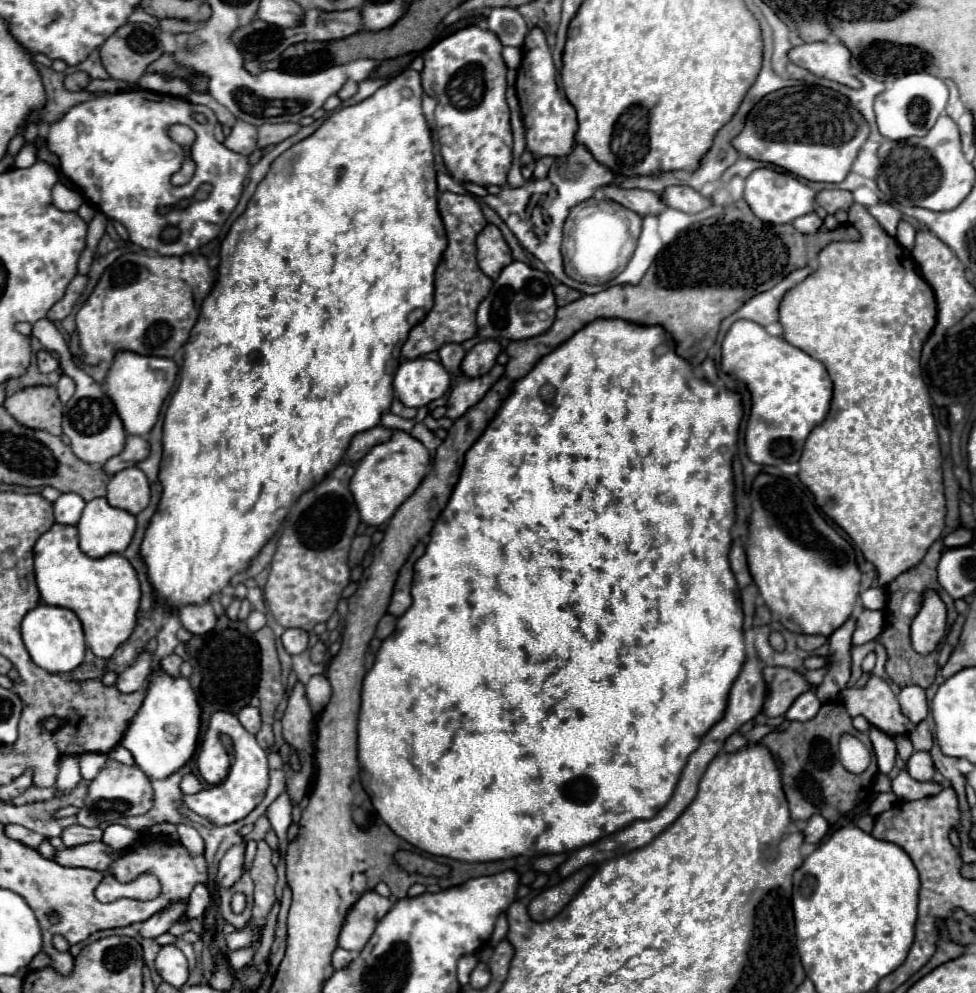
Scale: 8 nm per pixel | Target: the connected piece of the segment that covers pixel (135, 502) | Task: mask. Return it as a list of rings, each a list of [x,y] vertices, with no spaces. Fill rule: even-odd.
[[[126,468],[114,474],[108,482],[108,502],[114,508],[126,510],[130,514],[142,512],[150,502],[150,484],[142,470]]]

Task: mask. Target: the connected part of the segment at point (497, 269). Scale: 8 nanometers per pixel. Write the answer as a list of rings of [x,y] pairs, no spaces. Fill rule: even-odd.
[[[488,224],[480,234],[478,234],[478,266],[480,270],[490,276],[492,280],[498,278],[504,266],[512,262],[512,252],[498,230],[498,226]]]

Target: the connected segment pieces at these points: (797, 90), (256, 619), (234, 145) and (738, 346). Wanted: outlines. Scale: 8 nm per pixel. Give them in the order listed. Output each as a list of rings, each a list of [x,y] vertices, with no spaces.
[[[798,84],[790,88],[782,88],[776,92],[766,94],[746,116],[746,124],[742,132],[732,140],[732,146],[754,160],[770,162],[774,166],[780,166],[800,178],[812,180],[812,182],[842,182],[846,174],[852,168],[852,162],[856,160],[858,150],[866,142],[870,134],[870,128],[862,114],[850,104],[846,96],[840,92],[834,92],[830,88],[812,86],[812,84]]]
[[[252,610],[250,616],[246,618],[246,624],[248,624],[248,628],[252,632],[256,632],[256,630],[260,630],[260,628],[266,626],[266,616],[262,612],[258,612],[258,610]]]
[[[238,120],[230,132],[230,136],[224,140],[224,146],[232,152],[238,152],[238,154],[244,154],[248,156],[250,152],[256,150],[256,138],[258,138],[258,132],[256,132],[256,126],[250,126],[248,122],[242,122]]]
[[[738,320],[732,324],[732,328],[728,330],[722,342],[722,370],[746,382],[752,392],[752,412],[746,426],[746,450],[748,450],[750,460],[756,464],[768,464],[768,466],[780,466],[784,462],[798,462],[806,436],[810,434],[814,426],[824,422],[830,410],[832,380],[824,364],[808,356],[800,348],[788,344],[784,338],[770,336],[764,330],[764,326],[758,326],[756,322]]]

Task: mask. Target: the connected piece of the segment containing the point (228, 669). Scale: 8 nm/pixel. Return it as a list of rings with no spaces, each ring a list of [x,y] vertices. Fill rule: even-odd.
[[[226,614],[218,618],[216,628],[204,638],[192,636],[186,642],[186,652],[190,656],[190,664],[194,668],[190,682],[198,694],[202,706],[202,720],[206,722],[214,712],[224,710],[238,714],[246,704],[250,704],[252,692],[256,692],[256,682],[260,676],[260,652],[254,638],[240,634],[250,632],[242,620],[232,622]]]

